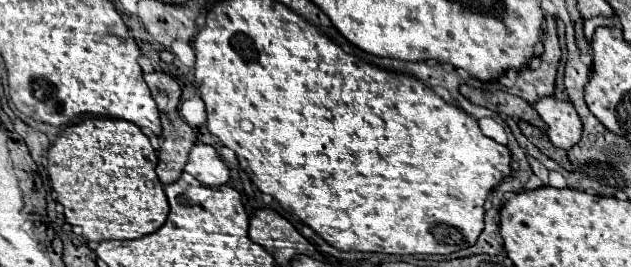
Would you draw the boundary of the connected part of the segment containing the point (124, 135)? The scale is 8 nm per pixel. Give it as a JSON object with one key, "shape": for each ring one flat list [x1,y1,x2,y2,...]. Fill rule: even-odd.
{"shape":[[89,117,63,129,63,133,51,145,47,161,51,187,59,195,57,201,65,207,65,219,71,225,79,225,87,241,99,243,103,239,139,239,155,233,167,221,169,203,163,185,155,175,157,153,135,123,123,119]]}

